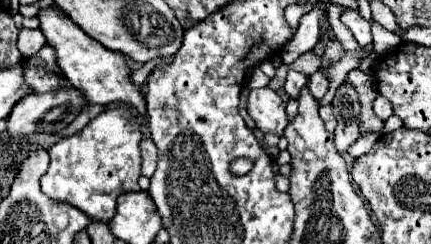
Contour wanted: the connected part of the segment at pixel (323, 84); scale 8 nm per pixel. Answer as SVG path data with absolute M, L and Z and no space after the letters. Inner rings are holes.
M317 71L317 73L313 73L313 75L309 77L309 89L311 89L311 95L313 95L315 99L321 99L321 97L327 93L327 89L329 89L329 79L325 77L323 71Z

